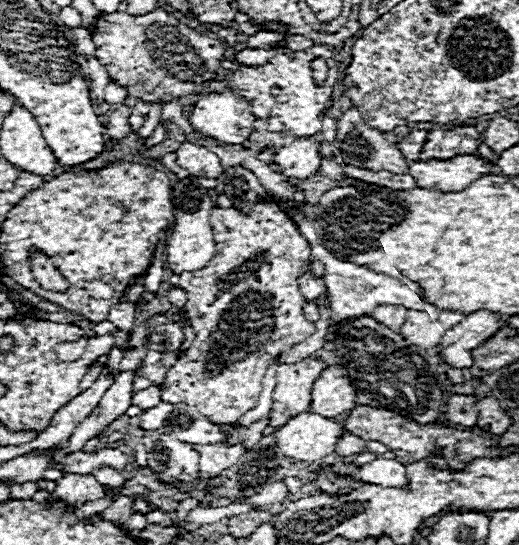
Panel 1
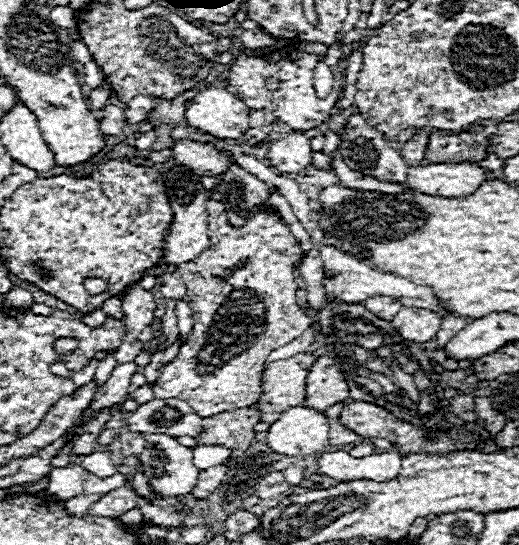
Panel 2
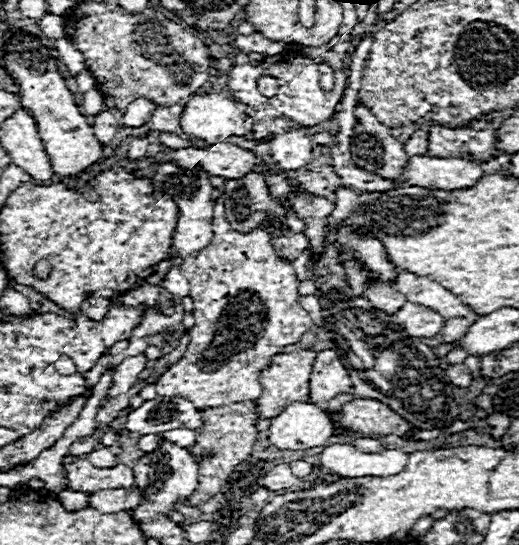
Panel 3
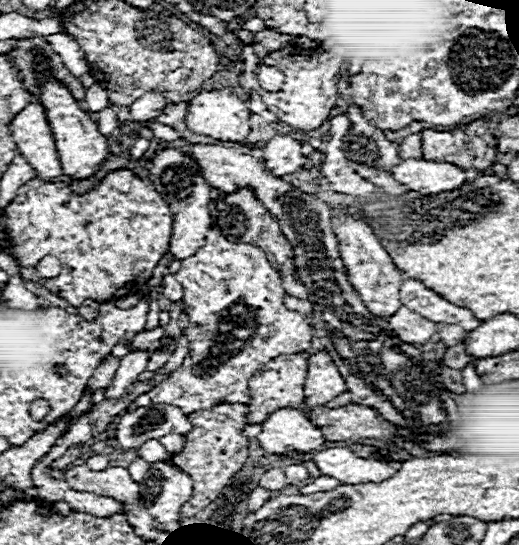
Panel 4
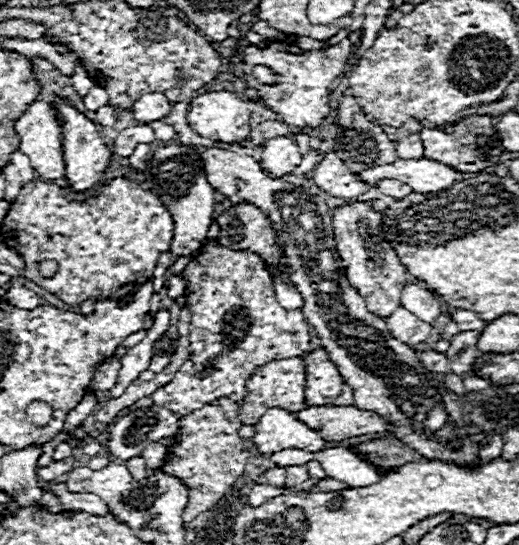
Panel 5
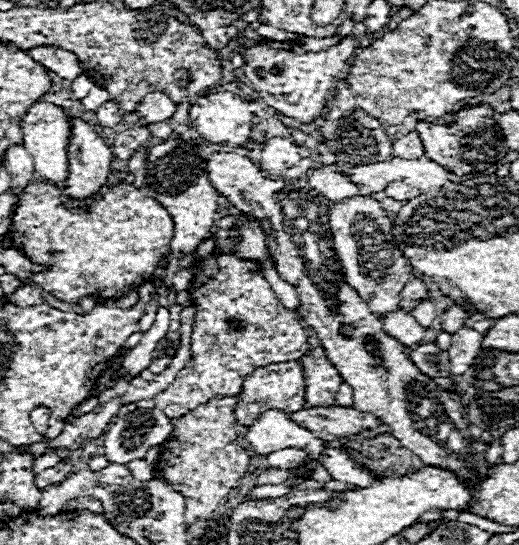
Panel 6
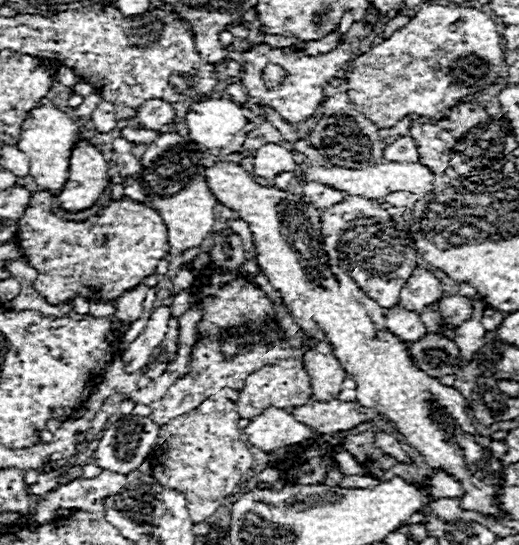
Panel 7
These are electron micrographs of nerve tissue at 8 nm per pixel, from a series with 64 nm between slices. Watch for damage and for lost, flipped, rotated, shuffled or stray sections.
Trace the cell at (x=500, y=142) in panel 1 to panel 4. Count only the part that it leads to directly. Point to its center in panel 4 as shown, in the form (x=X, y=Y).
(x=514, y=135)

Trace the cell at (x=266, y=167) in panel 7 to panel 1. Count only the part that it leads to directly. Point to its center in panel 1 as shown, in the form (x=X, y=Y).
(x=302, y=160)

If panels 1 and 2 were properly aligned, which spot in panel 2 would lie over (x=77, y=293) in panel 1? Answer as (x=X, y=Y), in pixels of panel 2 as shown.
(x=72, y=287)

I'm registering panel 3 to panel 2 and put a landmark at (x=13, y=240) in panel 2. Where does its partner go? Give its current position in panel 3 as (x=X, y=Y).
(x=8, y=245)

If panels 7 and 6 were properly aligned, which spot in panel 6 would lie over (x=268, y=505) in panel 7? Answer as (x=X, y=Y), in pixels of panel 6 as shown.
(x=263, y=510)

